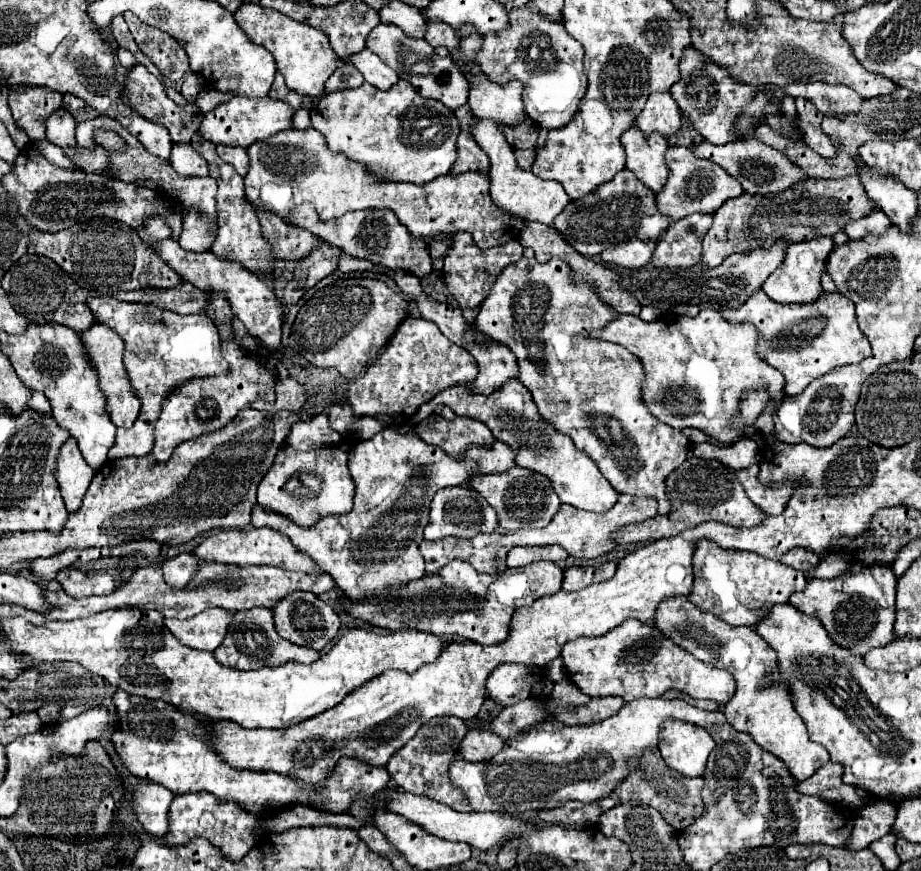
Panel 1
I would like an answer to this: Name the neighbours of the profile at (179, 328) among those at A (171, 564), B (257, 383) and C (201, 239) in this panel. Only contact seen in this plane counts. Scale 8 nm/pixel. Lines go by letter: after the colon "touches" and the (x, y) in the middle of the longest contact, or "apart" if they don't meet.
A: apart
B: touches (194, 377)
C: apart

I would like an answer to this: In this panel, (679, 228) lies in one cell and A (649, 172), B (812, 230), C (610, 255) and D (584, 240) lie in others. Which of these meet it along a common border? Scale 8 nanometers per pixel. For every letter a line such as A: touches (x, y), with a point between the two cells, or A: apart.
A: apart
B: touches (703, 238)
C: touches (653, 251)
D: touches (666, 231)

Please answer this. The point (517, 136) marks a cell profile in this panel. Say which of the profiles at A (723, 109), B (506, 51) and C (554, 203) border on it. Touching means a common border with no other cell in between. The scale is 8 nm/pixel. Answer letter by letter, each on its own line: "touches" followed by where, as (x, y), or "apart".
A: apart
B: touches (534, 122)
C: touches (506, 138)

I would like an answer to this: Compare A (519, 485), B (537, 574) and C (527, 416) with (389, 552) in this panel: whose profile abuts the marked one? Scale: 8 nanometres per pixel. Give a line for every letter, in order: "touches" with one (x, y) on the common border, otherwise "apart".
A: touches (489, 473)
B: touches (381, 592)
C: touches (509, 447)

